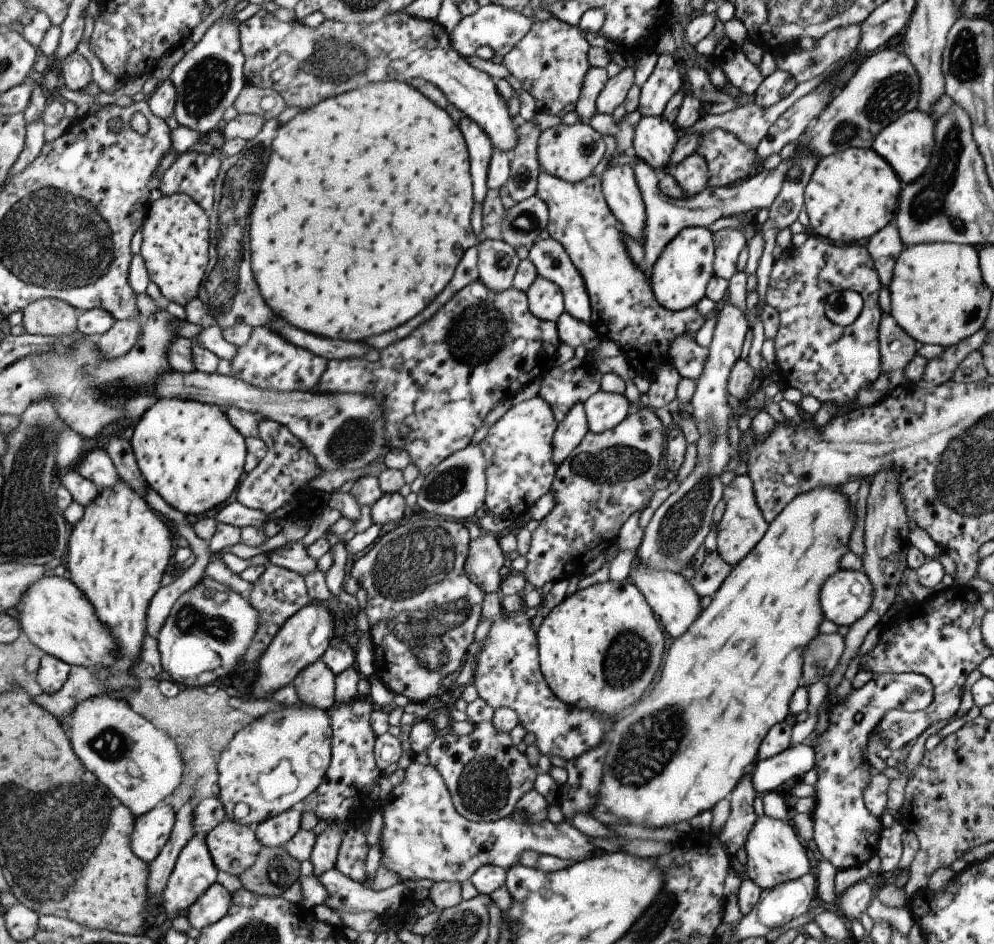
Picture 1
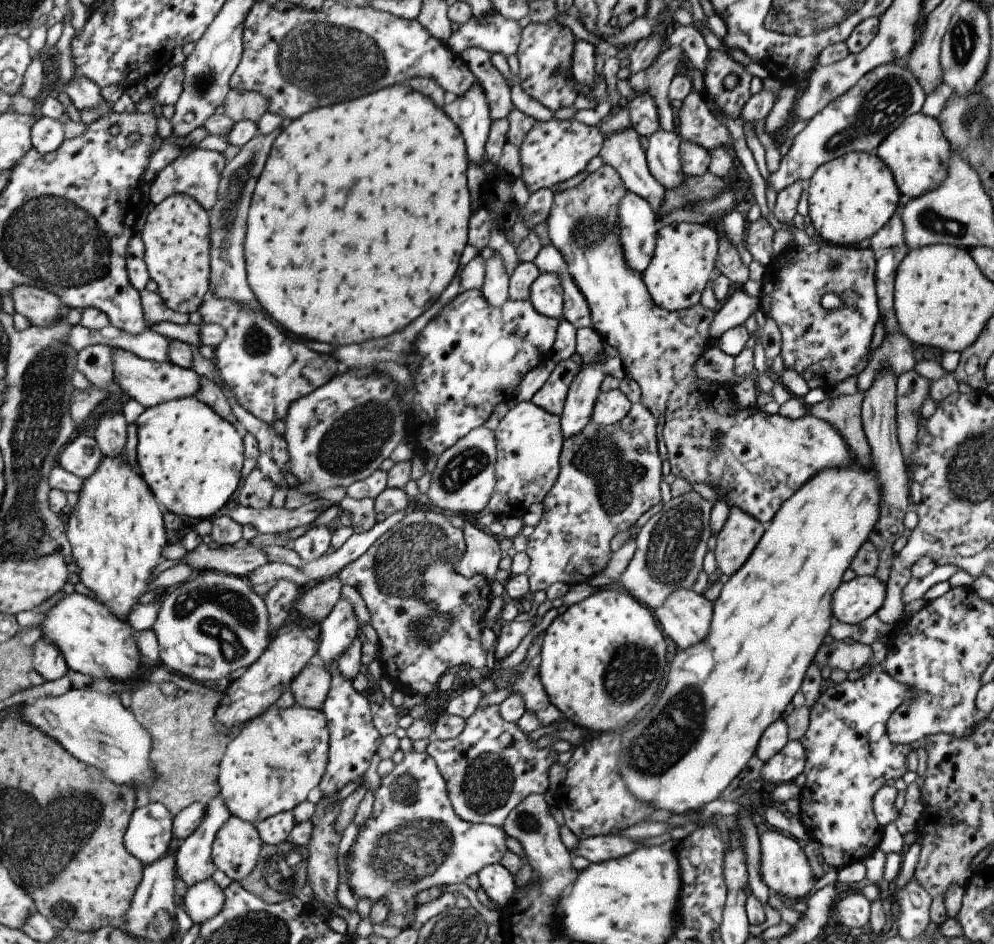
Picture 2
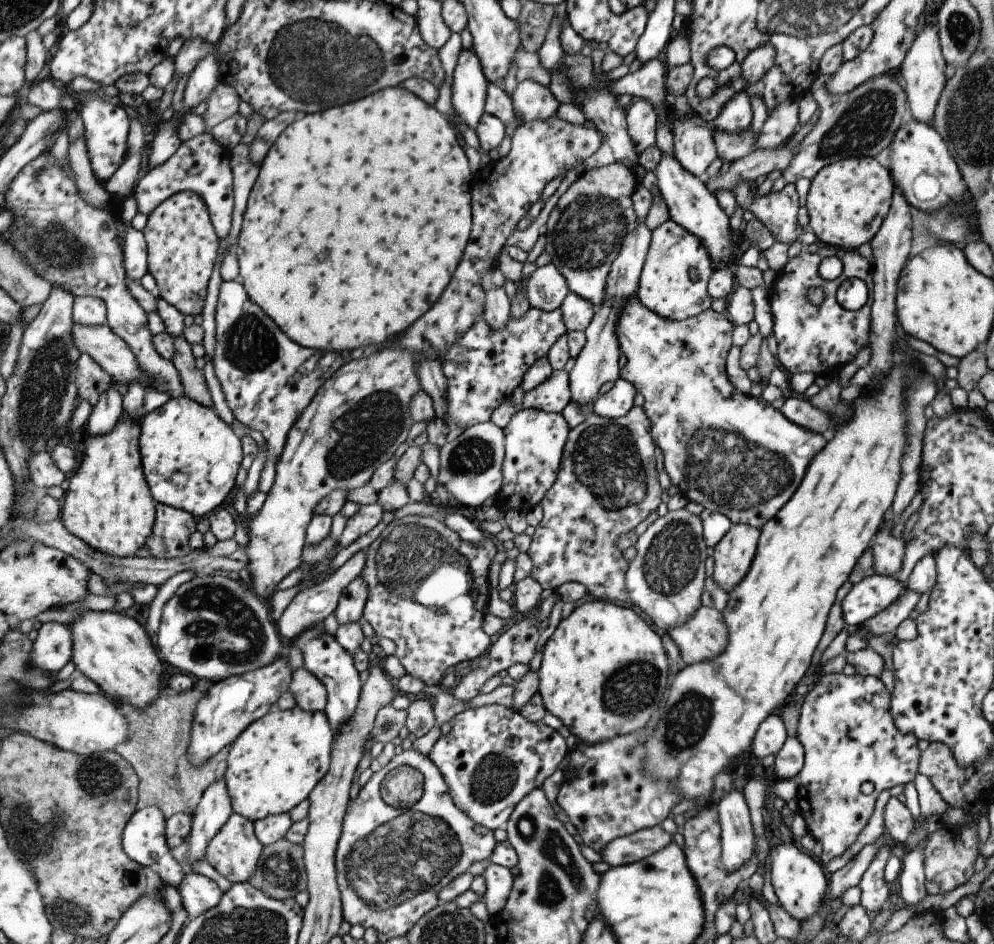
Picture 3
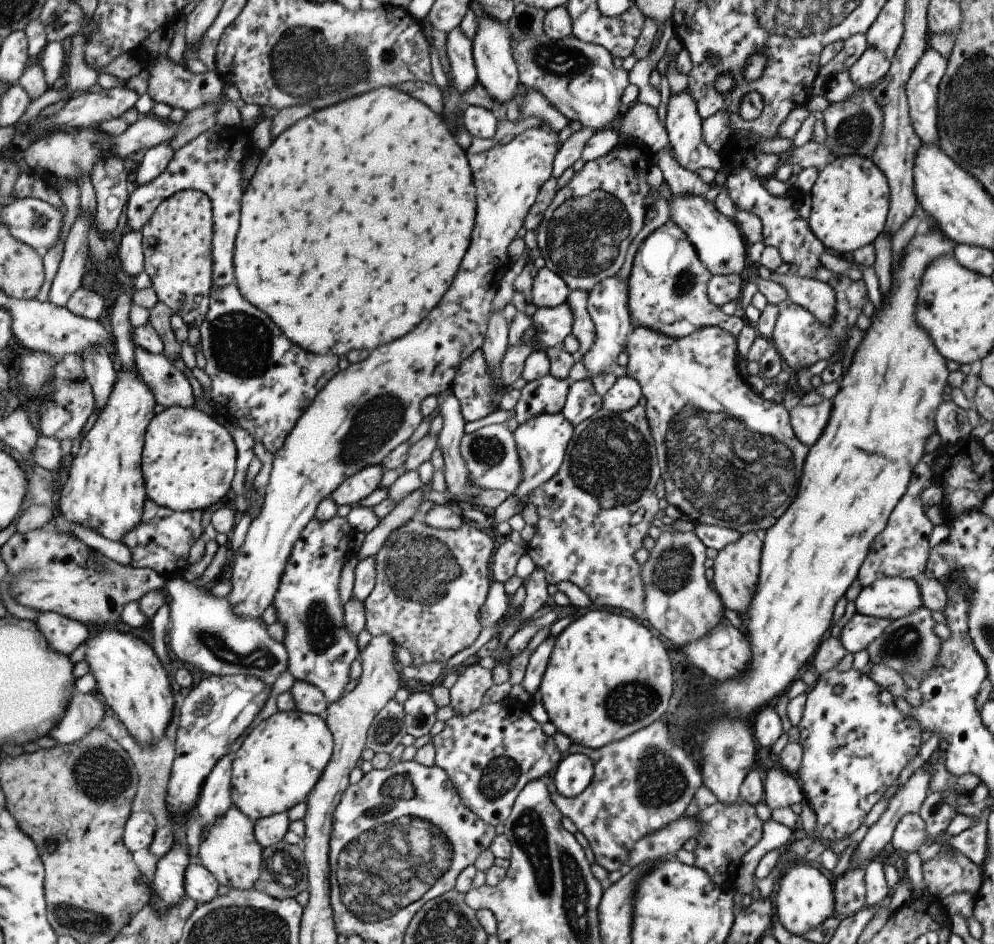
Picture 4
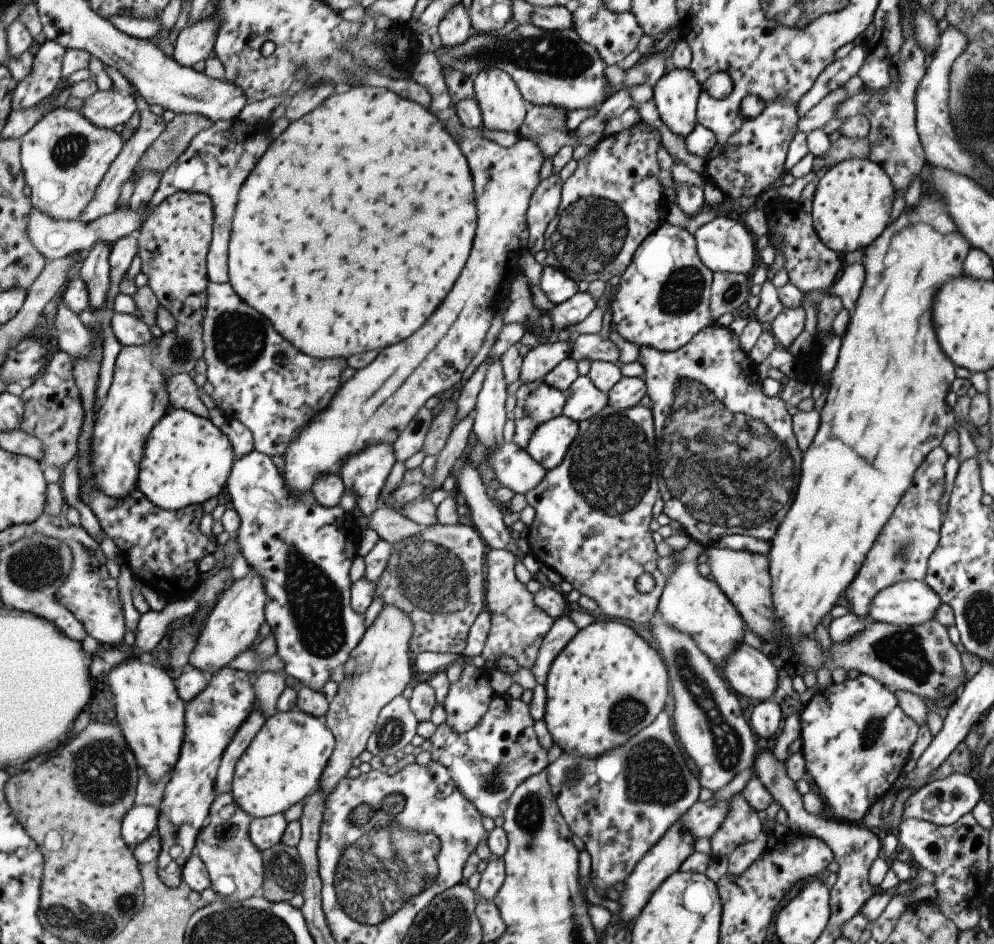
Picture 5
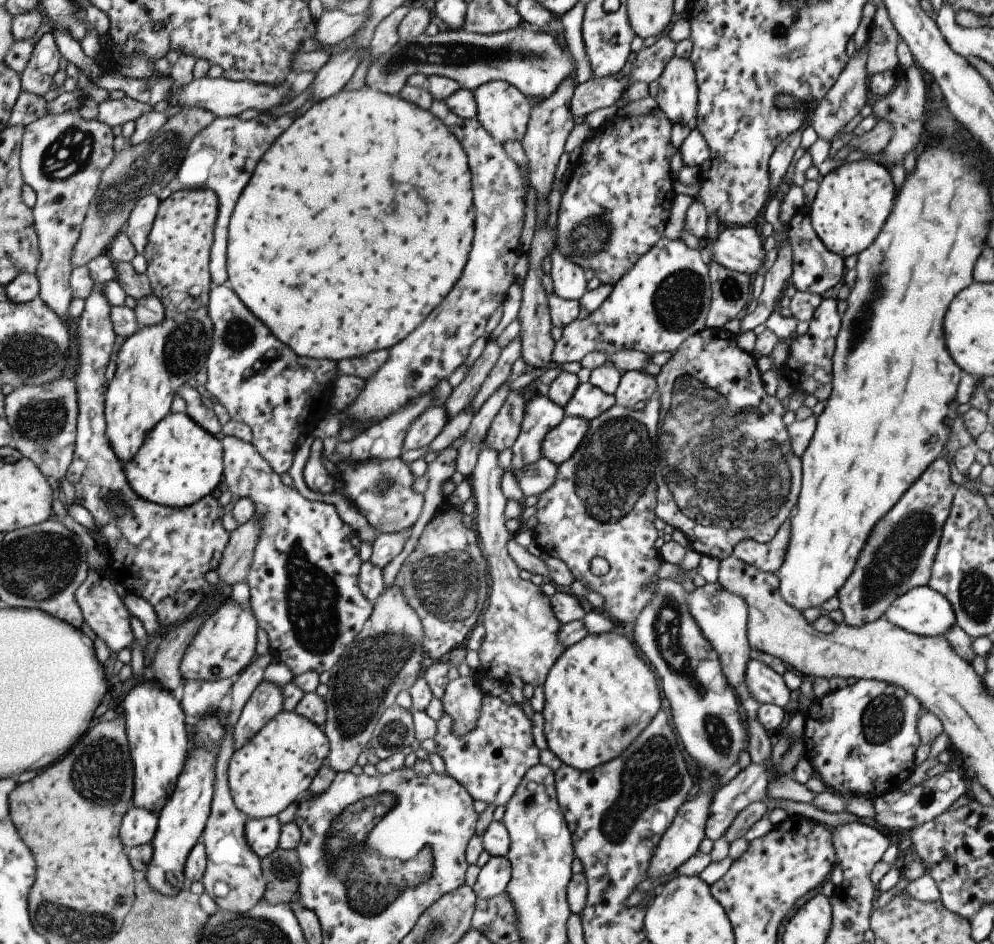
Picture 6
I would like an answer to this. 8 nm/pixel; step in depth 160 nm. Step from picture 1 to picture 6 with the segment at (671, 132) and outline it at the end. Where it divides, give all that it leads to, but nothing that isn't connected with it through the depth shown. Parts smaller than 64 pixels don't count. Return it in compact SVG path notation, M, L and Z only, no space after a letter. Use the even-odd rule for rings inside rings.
M749 226L723 227L714 242L709 245L702 242L701 252L704 258L711 257L729 270L750 275L757 273L764 263L766 252L762 241L757 232Z

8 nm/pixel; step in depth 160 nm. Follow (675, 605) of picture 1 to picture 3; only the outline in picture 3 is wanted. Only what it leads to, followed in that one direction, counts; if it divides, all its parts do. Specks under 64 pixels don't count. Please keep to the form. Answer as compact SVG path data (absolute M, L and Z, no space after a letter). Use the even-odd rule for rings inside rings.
M701 605L693 616L681 626L668 629L667 634L679 649L683 662L687 665L717 658L728 644L728 630L722 614L714 608Z

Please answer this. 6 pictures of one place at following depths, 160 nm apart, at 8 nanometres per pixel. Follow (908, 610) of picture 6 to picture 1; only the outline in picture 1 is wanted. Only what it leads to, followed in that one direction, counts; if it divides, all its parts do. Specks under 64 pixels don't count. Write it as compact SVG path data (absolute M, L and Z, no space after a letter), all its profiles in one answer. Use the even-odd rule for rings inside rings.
M839 568L821 586L822 615L833 624L847 627L859 620L872 603L872 584L862 571Z

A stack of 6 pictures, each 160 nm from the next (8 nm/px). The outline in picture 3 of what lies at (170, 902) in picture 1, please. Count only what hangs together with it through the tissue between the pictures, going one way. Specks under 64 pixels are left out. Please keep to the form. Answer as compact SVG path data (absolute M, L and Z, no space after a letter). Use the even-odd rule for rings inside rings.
M215 779L201 793L191 814L187 856L194 862L203 860L205 847L232 813L224 780Z

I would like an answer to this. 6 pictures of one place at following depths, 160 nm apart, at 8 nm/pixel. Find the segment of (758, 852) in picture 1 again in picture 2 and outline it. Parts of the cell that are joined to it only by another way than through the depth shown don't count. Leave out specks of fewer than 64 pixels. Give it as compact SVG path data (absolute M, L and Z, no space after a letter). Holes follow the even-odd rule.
M765 831L758 841L760 842L760 875L765 886L788 903L804 897L816 881L816 876L810 867L808 850L802 850L793 837L779 831Z

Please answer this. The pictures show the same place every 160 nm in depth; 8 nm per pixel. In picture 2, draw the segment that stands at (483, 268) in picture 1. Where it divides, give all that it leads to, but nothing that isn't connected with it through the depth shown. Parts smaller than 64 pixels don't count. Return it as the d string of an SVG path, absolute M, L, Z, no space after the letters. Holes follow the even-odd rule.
M497 254L484 261L485 276L480 293L492 307L499 308L508 299L508 277Z

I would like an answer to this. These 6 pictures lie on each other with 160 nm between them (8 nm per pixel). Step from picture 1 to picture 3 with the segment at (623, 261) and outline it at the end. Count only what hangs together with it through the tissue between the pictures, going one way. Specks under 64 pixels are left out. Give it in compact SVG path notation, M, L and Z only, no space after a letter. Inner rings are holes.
M613 161L602 167L588 168L561 194L546 220L543 251L549 255L549 263L566 280L567 288L589 301L593 307L604 301L606 274L613 259L619 254L621 237L635 230L638 220L632 209L631 196L638 185L636 174L619 161ZM633 296L621 307L616 321L615 334L618 338L619 348L626 358L625 365L619 369L619 377L630 382L635 387L636 392L639 392L644 398L642 409L648 418L653 442L659 447L659 450L662 450L663 460L661 464L663 464L665 474L669 477L670 484L673 484L678 492L687 498L688 502L697 502L709 512L725 515L733 525L747 525L761 530L763 525L771 520L776 512L791 498L797 485L801 482L812 456L815 456L825 446L825 442L828 440L827 434L811 432L811 430L807 430L807 428L803 428L785 418L779 409L771 407L770 403L764 401L762 397L754 398L731 386L725 373L724 357L732 346L732 326L724 312L716 313L709 308L700 312L699 315L680 321L672 321L649 312L636 299L636 296Z

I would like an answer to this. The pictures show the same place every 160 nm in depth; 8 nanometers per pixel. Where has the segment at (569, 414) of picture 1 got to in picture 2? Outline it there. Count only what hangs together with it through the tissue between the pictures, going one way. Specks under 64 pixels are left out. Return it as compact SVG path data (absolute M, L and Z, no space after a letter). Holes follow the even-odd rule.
M603 351L589 362L581 364L569 383L559 416L564 438L577 434L590 421L601 381L605 377L613 377L618 381L626 377L619 357L607 356Z

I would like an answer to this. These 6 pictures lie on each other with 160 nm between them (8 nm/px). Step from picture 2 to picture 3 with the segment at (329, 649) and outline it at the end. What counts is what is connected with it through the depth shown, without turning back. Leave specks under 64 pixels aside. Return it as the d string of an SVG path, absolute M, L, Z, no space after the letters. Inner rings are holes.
M361 575L353 577L343 588L339 595L333 614L337 622L357 621L366 604L367 585Z

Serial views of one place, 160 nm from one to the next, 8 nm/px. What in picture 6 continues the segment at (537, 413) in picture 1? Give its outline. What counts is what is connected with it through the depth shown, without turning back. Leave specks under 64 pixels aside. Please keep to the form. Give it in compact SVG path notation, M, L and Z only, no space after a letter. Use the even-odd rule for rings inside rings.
M564 415L561 422L542 438L540 453L556 465L565 462L577 450L588 426L587 419Z

